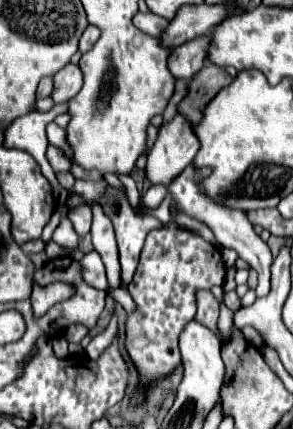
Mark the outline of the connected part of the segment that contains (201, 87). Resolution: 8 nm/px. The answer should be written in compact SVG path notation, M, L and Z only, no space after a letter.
M204 65L194 79L188 81L188 93L178 103L178 113L186 117L190 123L200 121L204 105L224 87L230 85L232 77L218 65Z

